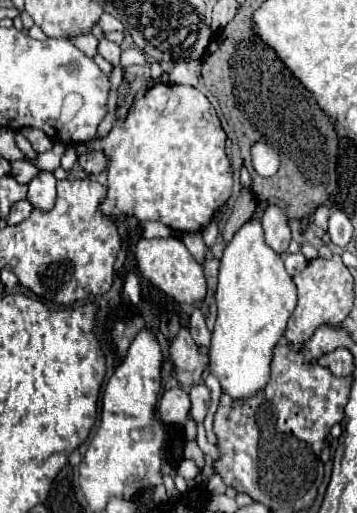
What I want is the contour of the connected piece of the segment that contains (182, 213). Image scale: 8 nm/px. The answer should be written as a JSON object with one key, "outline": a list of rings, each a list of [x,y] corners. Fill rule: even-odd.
{"outline":[[[153,85],[143,97],[137,97],[123,121],[101,139],[89,139],[75,145],[77,155],[87,151],[103,151],[109,161],[107,195],[99,205],[99,213],[115,223],[115,219],[135,217],[137,221],[159,221],[173,231],[197,233],[207,227],[215,211],[227,203],[233,191],[233,167],[225,153],[225,131],[209,103],[209,99],[189,85]]]}

